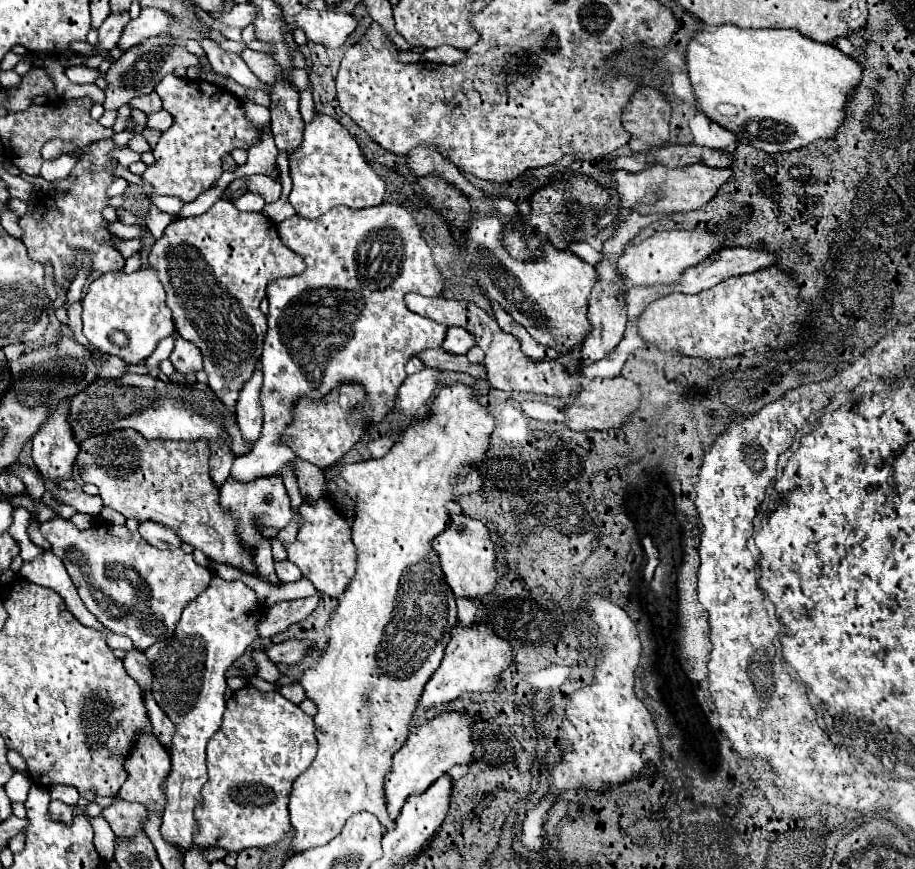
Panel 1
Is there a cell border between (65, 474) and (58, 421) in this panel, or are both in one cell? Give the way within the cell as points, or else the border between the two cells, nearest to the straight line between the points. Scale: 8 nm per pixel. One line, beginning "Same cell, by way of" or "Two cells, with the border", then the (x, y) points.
Same cell, by way of (67, 450)

